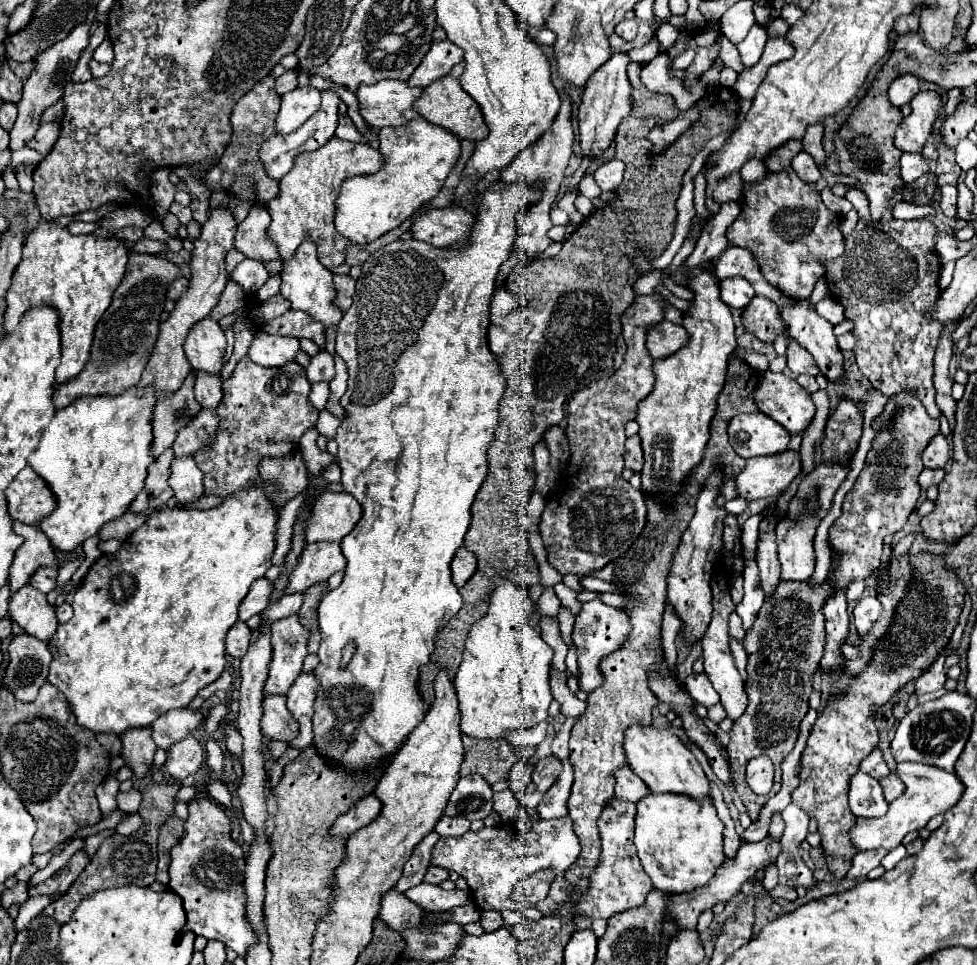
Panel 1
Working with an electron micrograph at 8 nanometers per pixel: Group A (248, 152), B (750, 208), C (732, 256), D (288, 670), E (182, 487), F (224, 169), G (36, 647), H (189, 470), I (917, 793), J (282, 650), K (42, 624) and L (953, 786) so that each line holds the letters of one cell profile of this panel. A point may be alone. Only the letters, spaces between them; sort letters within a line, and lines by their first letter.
A F
B
C
D J
E H
G
I L
K

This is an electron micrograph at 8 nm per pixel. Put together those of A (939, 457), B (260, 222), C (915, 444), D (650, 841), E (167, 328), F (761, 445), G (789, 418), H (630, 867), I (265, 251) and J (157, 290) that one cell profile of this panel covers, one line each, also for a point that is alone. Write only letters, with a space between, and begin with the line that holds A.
A
B I
C
D
E
F
G
H
J

